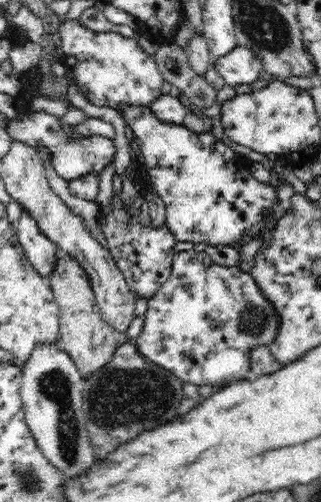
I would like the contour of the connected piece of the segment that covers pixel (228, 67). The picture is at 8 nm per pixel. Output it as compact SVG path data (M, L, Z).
M237 46L223 58L213 60L212 64L223 76L225 83L231 86L251 84L262 78L261 72L264 71L262 58L242 46Z

